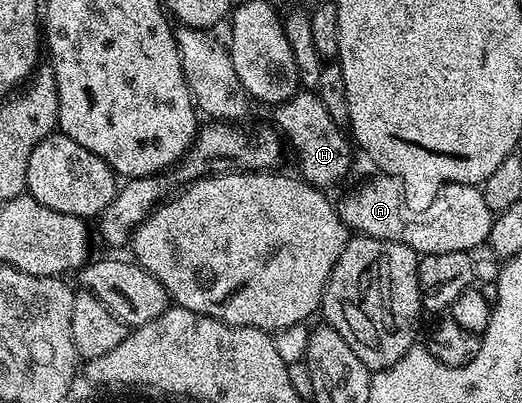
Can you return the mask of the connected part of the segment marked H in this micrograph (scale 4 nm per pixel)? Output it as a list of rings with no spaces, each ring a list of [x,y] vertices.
[[[301,90],[284,104],[279,105],[275,112],[274,122],[277,129],[287,143],[289,140],[296,152],[301,179],[324,190],[327,189],[326,186],[338,183],[349,172],[353,148],[351,139],[345,134],[341,125],[330,117],[329,111],[317,93]]]

